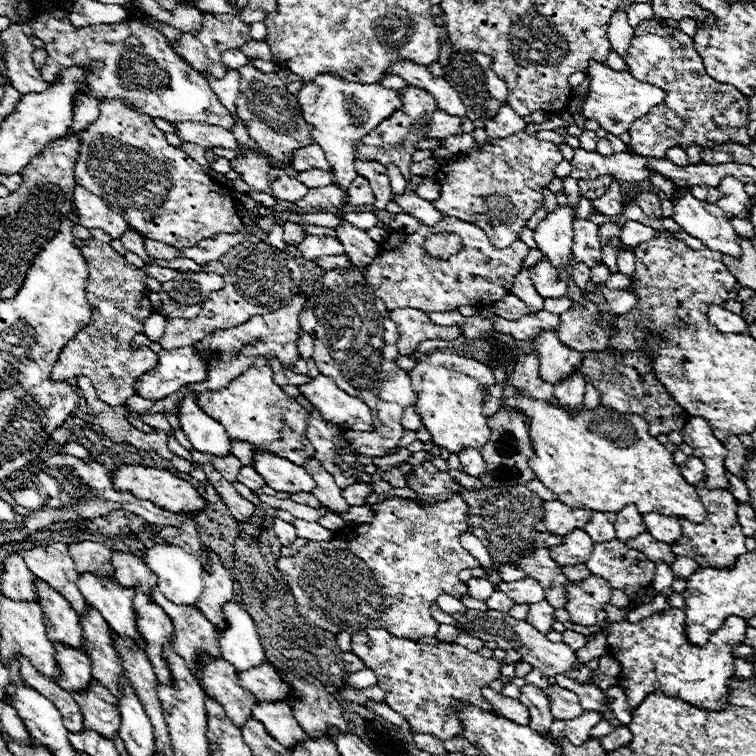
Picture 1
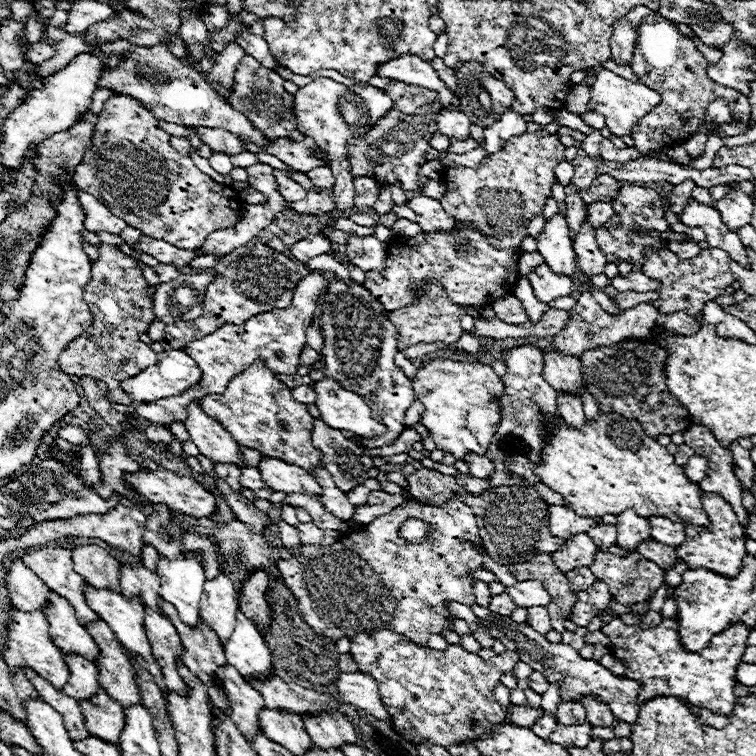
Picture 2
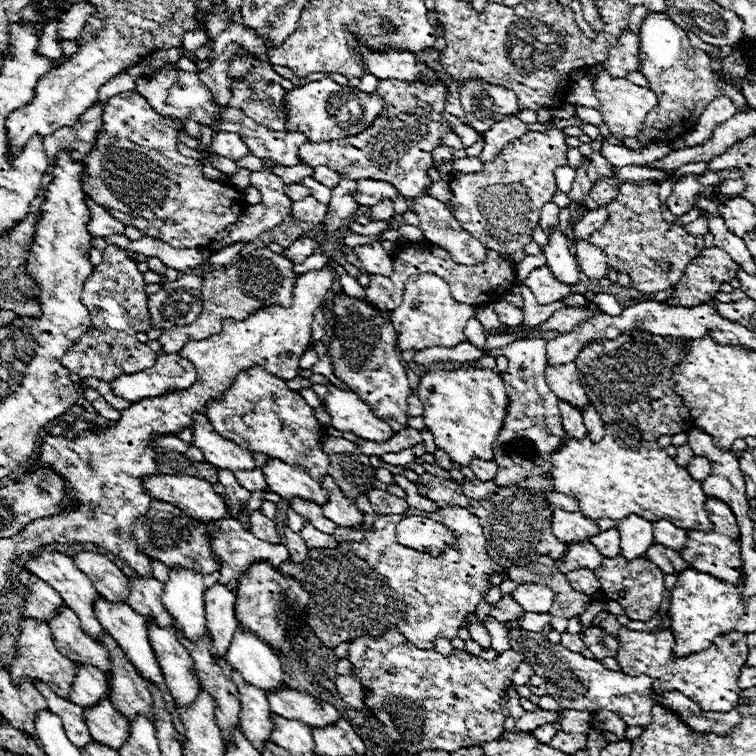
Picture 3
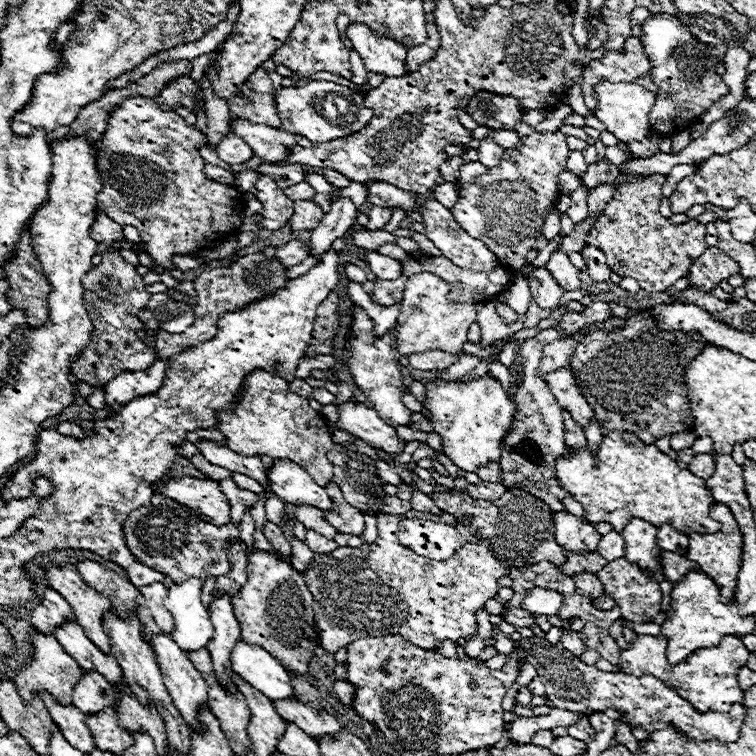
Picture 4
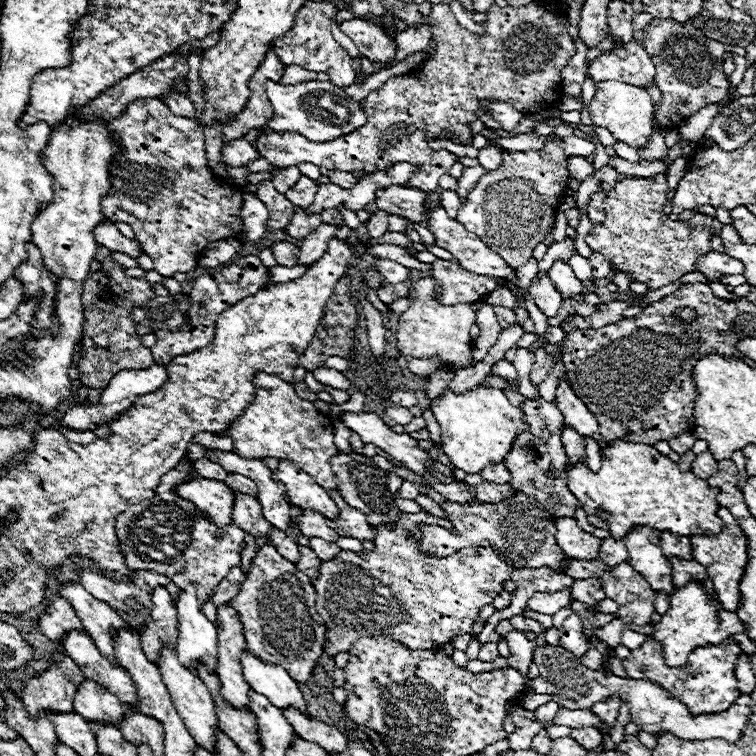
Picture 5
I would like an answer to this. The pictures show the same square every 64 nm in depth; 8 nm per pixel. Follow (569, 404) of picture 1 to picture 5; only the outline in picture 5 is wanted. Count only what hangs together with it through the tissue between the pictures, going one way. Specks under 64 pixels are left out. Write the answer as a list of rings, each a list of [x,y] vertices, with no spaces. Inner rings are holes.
[[[564,428],[562,430],[562,444],[568,456],[568,464],[578,464],[578,462],[586,462],[586,454],[584,454],[584,438],[574,432],[572,428]]]

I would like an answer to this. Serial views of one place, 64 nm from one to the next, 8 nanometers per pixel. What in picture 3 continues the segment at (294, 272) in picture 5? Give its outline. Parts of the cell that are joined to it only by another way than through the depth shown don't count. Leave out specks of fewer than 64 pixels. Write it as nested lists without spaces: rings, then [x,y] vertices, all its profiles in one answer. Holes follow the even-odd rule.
[[[312,254],[312,256],[308,256],[306,262],[294,264],[294,270],[296,270],[298,274],[304,274],[304,272],[310,272],[310,270],[320,270],[320,268],[324,268],[326,264],[328,264],[328,258],[326,258],[324,254]]]

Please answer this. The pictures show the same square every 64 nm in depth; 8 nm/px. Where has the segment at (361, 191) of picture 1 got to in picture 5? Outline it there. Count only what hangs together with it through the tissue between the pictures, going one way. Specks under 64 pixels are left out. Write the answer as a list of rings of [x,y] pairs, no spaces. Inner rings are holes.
[[[390,186],[376,194],[376,204],[380,210],[396,214],[410,224],[422,224],[426,220],[428,208],[432,206],[432,200],[426,192],[404,186]]]

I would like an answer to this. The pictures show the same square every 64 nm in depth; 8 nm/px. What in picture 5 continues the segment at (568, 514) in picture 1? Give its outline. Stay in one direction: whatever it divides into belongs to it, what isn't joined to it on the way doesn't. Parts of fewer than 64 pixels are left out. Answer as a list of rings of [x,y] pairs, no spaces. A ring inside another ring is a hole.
[[[558,518],[556,520],[556,540],[560,548],[564,548],[566,558],[576,560],[596,560],[600,554],[600,540],[592,534],[580,530],[576,520],[572,518]]]

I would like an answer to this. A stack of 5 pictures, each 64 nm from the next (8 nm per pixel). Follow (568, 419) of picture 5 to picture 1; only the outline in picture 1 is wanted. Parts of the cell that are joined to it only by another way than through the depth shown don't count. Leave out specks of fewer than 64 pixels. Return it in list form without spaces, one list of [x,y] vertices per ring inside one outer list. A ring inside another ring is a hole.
[[[540,332],[534,342],[534,354],[540,358],[540,376],[550,384],[570,376],[582,362],[580,352],[564,346],[556,332]]]

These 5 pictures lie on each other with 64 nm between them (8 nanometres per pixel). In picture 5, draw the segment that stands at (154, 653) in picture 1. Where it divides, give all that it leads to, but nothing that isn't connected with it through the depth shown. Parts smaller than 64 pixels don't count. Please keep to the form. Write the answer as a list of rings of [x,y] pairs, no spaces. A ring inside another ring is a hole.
[[[164,648],[162,658],[160,658],[160,672],[164,676],[164,684],[180,712],[180,718],[184,720],[186,728],[190,730],[190,734],[194,736],[196,744],[202,748],[208,748],[208,752],[214,752],[216,746],[216,730],[218,730],[218,718],[216,718],[216,706],[212,702],[212,696],[208,692],[208,688],[202,684],[200,678],[194,678],[180,662],[176,656],[176,650]]]

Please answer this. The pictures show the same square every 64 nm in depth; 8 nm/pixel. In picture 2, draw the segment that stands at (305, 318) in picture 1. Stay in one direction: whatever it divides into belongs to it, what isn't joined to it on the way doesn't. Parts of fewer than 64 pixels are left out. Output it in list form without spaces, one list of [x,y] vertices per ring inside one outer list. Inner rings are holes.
[[[314,324],[306,330],[306,336],[308,336],[308,346],[312,346],[316,352],[322,352],[324,340],[322,340],[322,336],[320,336],[320,332],[318,332],[318,328]]]

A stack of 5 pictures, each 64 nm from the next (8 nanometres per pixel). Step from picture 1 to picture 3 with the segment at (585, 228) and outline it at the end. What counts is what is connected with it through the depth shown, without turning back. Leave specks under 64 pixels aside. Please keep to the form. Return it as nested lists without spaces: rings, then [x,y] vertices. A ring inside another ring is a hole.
[[[582,240],[576,246],[576,258],[578,258],[578,266],[580,270],[592,278],[592,280],[600,280],[608,276],[608,264],[606,264],[606,256],[604,252],[600,252],[600,248],[596,248],[594,244],[590,244],[588,240]]]

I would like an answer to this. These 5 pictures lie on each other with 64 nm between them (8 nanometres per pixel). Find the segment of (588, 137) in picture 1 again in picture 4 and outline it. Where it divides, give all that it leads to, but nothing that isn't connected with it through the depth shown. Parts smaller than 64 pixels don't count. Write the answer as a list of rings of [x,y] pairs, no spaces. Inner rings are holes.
[[[594,162],[590,164],[588,172],[582,176],[582,182],[588,190],[594,190],[600,184],[616,184],[616,178],[620,176],[620,170],[612,162]]]

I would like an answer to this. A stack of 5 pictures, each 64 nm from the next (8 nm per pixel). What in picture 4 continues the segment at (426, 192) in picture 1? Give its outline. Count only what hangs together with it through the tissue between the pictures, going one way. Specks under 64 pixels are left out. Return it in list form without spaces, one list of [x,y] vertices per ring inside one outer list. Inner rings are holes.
[[[446,182],[446,184],[440,184],[434,188],[434,198],[446,206],[448,210],[452,210],[452,204],[456,204],[456,198],[458,198],[458,192],[456,192],[456,186],[452,182]]]

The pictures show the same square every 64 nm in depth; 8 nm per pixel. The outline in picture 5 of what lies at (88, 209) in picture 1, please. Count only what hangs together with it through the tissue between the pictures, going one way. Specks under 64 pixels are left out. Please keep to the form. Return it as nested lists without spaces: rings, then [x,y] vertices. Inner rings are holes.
[[[102,222],[96,228],[96,240],[100,240],[102,246],[106,246],[110,252],[122,252],[130,258],[138,258],[142,254],[142,248],[136,240],[130,240],[118,232],[118,228],[112,222]]]

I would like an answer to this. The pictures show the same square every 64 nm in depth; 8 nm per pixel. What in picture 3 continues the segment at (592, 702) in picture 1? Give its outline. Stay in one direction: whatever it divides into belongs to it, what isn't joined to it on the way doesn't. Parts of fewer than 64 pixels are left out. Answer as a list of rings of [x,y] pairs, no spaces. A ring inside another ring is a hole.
[[[594,710],[592,716],[600,716],[602,722],[604,722],[604,726],[606,726],[606,730],[610,730],[612,734],[616,734],[618,740],[632,742],[630,738],[626,738],[626,724],[624,724],[624,720],[620,720],[620,716],[616,716],[616,714],[608,712],[608,710]]]

